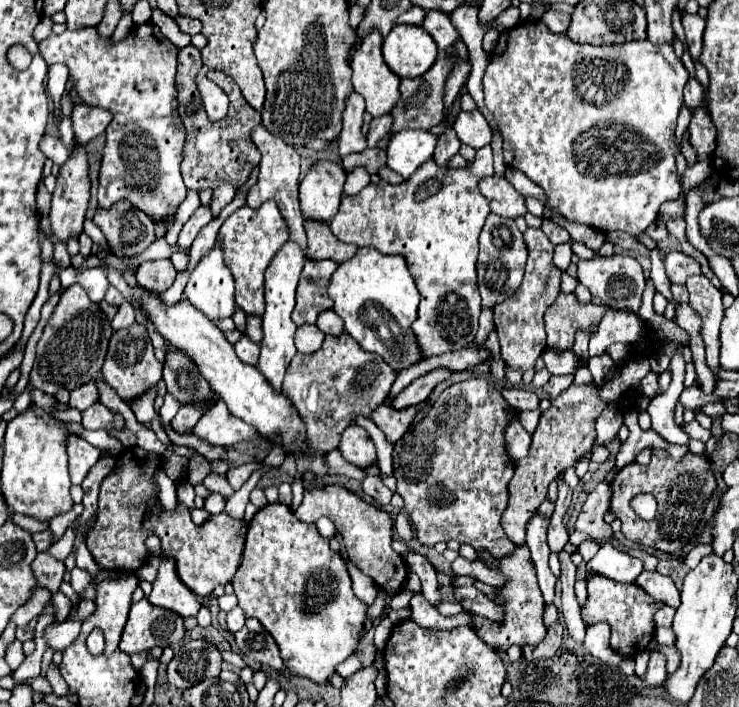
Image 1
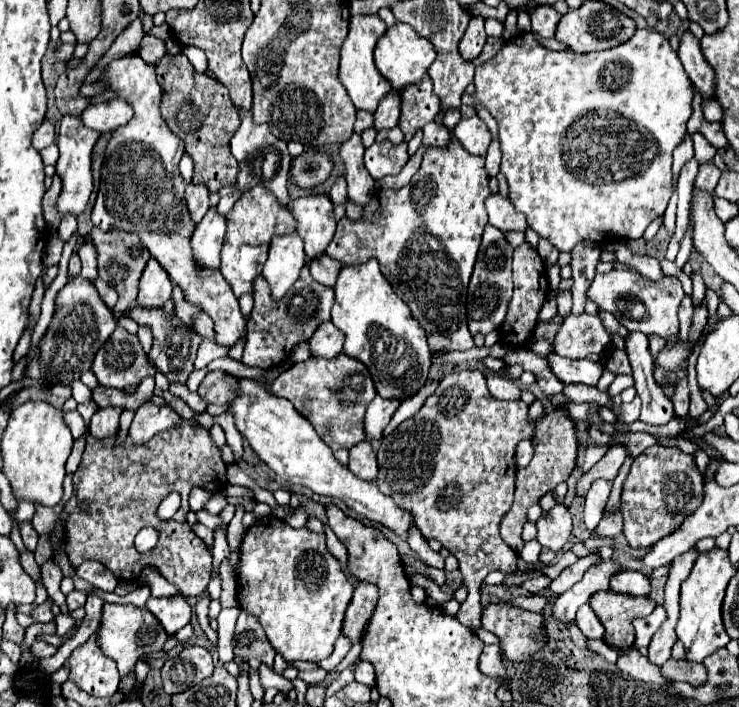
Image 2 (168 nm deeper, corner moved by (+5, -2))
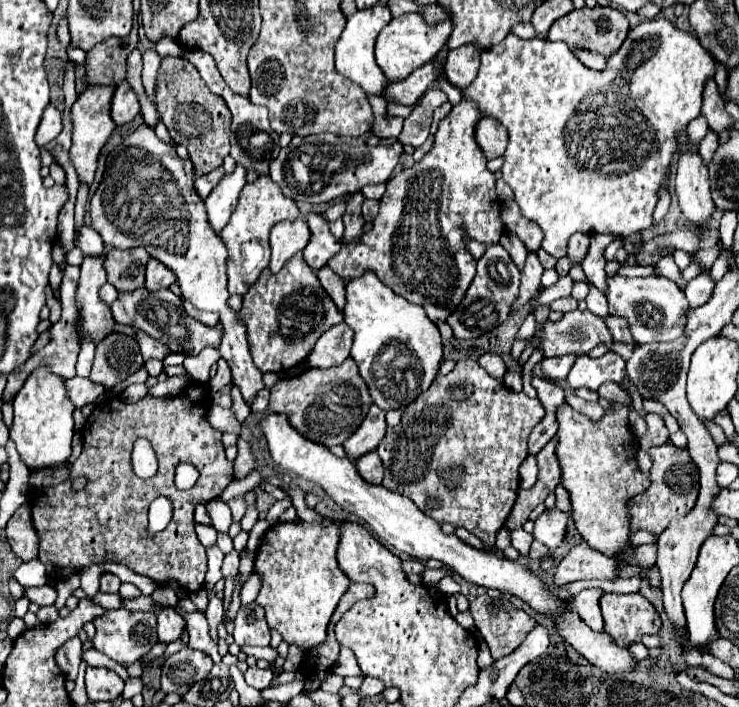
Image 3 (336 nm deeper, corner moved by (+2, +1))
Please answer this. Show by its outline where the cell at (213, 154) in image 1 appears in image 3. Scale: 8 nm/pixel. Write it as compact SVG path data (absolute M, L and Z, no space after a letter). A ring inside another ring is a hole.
M184 57L162 59L156 79L156 107L164 125L168 127L170 137L188 147L196 177L206 175L222 165L224 157L230 153L232 113L226 109L226 101L220 95L214 95L206 83L202 83L196 67L192 67L192 63Z

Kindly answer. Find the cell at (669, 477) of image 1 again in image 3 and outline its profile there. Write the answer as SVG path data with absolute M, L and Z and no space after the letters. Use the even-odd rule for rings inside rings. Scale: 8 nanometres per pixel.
M664 443L658 447L648 449L648 455L652 459L652 469L650 469L650 487L642 493L636 495L628 501L628 513L630 513L630 529L646 529L654 535L660 535L676 517L684 517L692 511L698 499L698 469L694 461L690 459L688 449L676 447L672 443Z

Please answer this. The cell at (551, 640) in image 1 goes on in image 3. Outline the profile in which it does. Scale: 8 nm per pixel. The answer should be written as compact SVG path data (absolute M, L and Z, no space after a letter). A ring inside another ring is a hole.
M478 595L470 603L470 613L494 659L502 659L518 649L536 625L522 609L512 607L506 599L494 603L488 595Z

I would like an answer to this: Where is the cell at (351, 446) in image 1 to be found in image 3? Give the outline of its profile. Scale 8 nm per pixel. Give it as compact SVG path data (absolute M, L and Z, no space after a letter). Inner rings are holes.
M370 451L362 457L356 459L356 469L358 473L368 481L368 483L374 483L374 485L380 485L382 483L382 475L384 475L384 467L382 467L382 461L378 459L378 453L376 451Z

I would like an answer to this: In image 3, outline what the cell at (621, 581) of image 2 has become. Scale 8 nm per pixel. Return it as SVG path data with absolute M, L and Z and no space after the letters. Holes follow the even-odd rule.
M572 547L554 573L554 585L558 587L578 579L616 581L618 577L620 573L616 559L602 555L592 547Z

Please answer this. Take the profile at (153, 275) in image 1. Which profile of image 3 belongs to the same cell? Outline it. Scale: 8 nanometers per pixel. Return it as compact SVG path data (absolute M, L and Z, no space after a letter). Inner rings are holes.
M150 257L146 265L146 289L160 291L160 289L168 289L172 283L176 283L174 273L166 265L158 263L158 259Z

